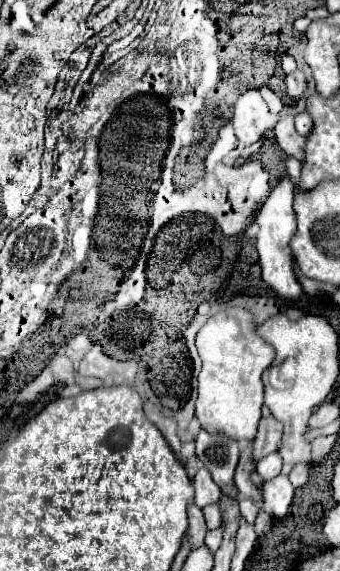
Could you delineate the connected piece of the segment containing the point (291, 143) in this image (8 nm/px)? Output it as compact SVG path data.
M283 117L277 125L275 125L275 137L277 137L277 143L279 147L289 153L289 155L295 155L297 159L303 157L303 141L305 137L295 133L295 127L293 127L293 117Z

